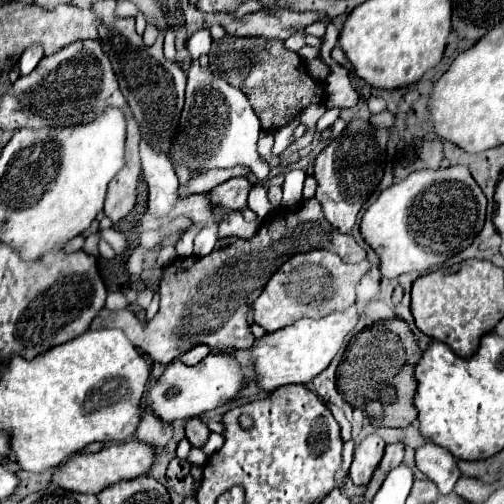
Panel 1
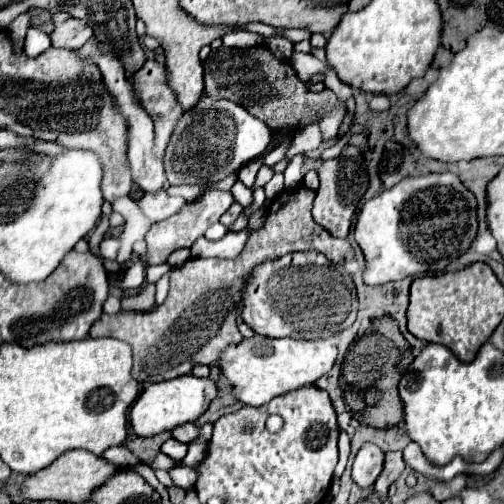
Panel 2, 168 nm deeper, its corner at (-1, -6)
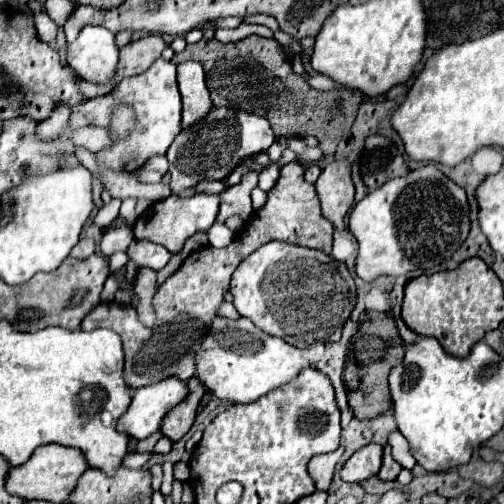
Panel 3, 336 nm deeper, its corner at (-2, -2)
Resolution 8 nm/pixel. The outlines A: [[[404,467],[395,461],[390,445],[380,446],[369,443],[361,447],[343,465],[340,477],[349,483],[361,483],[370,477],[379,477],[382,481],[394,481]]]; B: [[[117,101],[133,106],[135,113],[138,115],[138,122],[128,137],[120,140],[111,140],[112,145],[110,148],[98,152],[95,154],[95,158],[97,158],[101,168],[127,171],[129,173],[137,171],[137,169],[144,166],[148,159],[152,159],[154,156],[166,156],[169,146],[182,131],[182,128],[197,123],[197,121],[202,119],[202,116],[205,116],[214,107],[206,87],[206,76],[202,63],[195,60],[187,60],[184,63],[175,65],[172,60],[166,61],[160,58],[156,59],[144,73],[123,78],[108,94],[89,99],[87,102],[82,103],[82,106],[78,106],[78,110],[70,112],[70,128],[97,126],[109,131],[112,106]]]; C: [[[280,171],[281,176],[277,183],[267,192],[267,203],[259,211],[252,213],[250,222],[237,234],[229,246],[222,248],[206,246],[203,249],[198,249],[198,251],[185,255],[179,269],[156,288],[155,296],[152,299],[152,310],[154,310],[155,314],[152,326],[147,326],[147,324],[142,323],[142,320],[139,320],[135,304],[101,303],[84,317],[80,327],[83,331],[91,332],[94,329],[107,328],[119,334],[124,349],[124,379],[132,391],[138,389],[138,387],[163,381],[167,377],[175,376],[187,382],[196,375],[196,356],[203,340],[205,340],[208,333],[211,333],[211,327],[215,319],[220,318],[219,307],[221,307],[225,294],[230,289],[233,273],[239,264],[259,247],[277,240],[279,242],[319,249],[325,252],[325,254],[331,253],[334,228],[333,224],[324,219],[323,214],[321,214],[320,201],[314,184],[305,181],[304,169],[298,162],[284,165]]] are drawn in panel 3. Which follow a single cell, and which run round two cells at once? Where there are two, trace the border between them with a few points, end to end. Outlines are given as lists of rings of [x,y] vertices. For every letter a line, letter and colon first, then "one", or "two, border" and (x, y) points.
A: two, border (384, 448), (381, 466), (376, 475)
B: two, border (175, 65), (175, 78), (181, 98), (182, 127)
C: one

